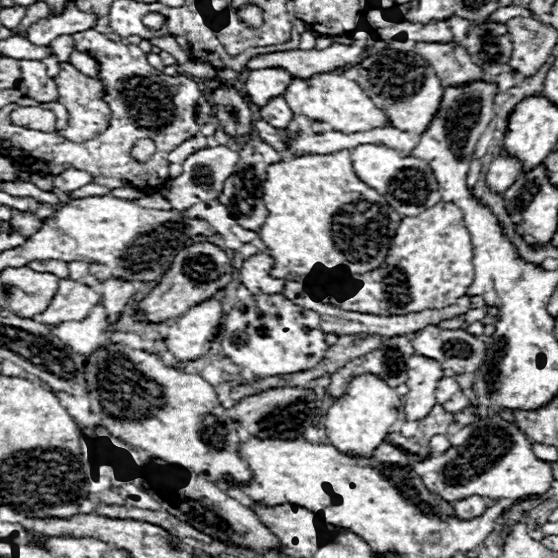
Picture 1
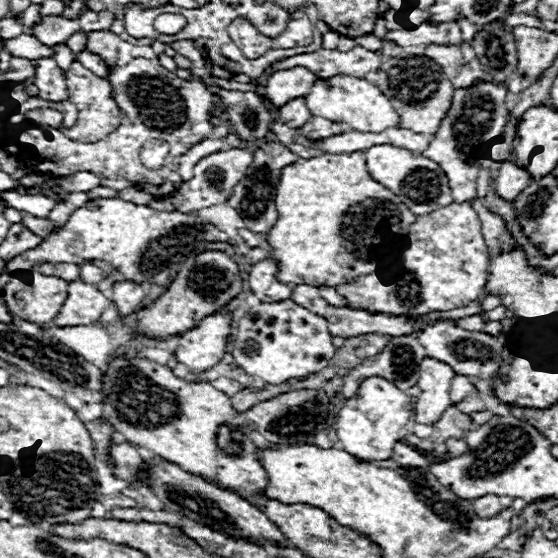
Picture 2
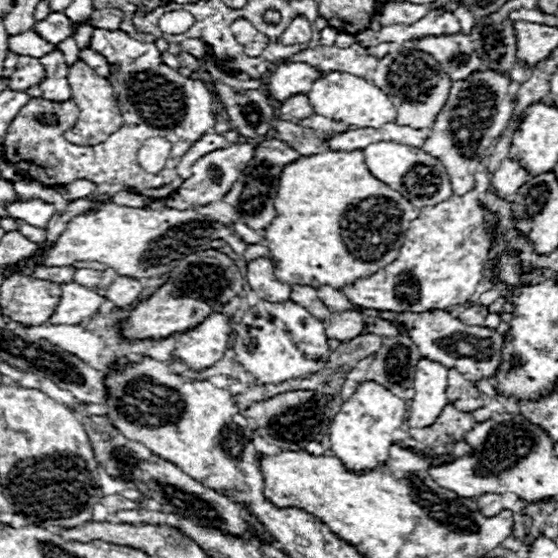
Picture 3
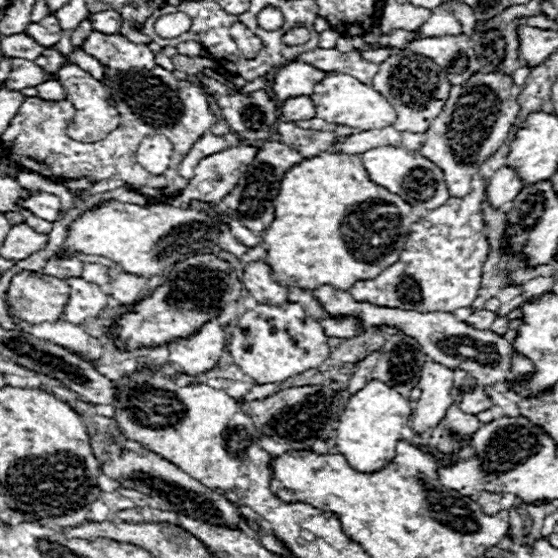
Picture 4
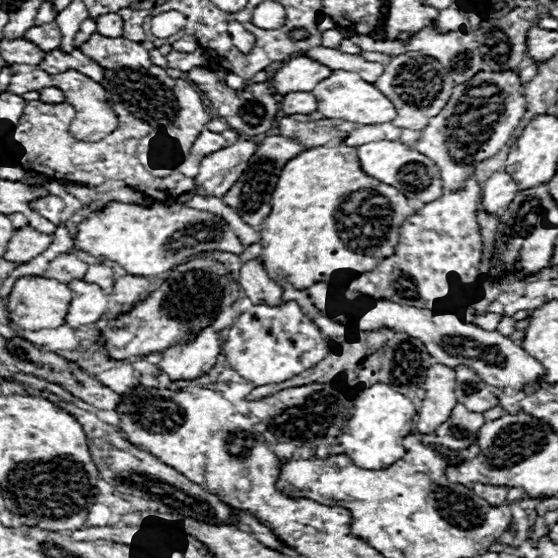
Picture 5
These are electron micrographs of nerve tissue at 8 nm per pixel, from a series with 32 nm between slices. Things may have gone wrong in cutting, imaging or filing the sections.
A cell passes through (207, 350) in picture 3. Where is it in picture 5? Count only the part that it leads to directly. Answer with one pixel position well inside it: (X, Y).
(190, 361)

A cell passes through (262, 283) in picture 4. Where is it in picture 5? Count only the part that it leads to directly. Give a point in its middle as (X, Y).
(253, 277)

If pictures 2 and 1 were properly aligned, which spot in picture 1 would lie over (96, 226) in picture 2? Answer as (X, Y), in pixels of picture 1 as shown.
(86, 224)

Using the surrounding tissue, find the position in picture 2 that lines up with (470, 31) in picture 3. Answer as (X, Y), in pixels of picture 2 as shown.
(471, 36)

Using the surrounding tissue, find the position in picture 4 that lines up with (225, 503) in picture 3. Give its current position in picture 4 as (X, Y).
(228, 501)

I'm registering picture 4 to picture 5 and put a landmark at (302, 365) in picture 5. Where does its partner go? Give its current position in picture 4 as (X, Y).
(302, 364)

